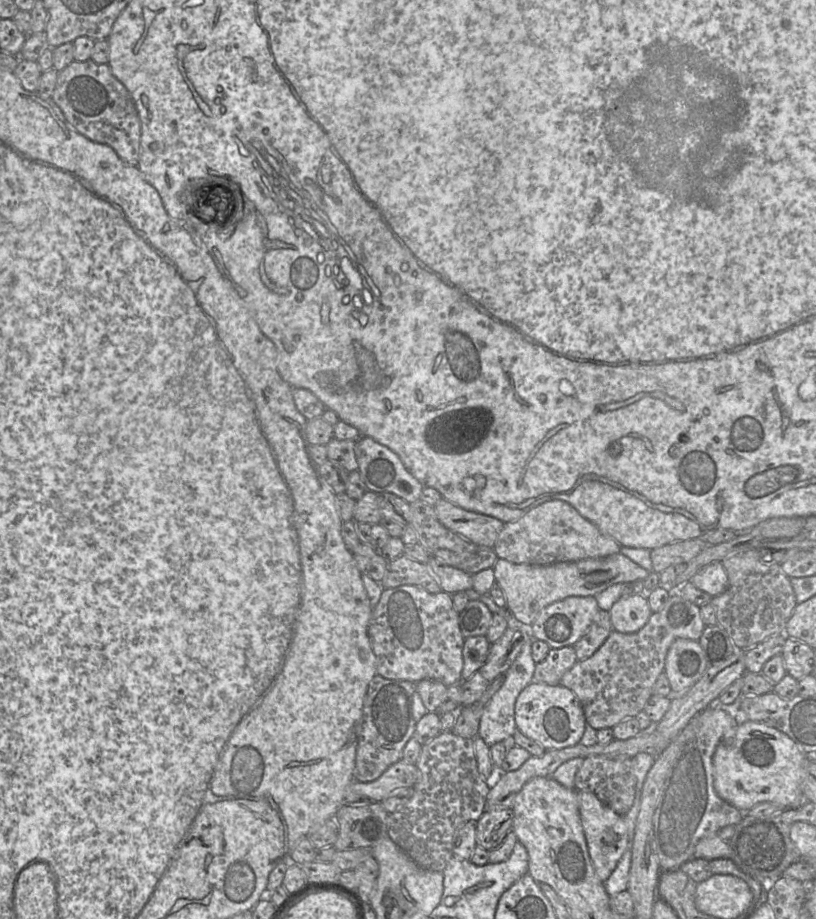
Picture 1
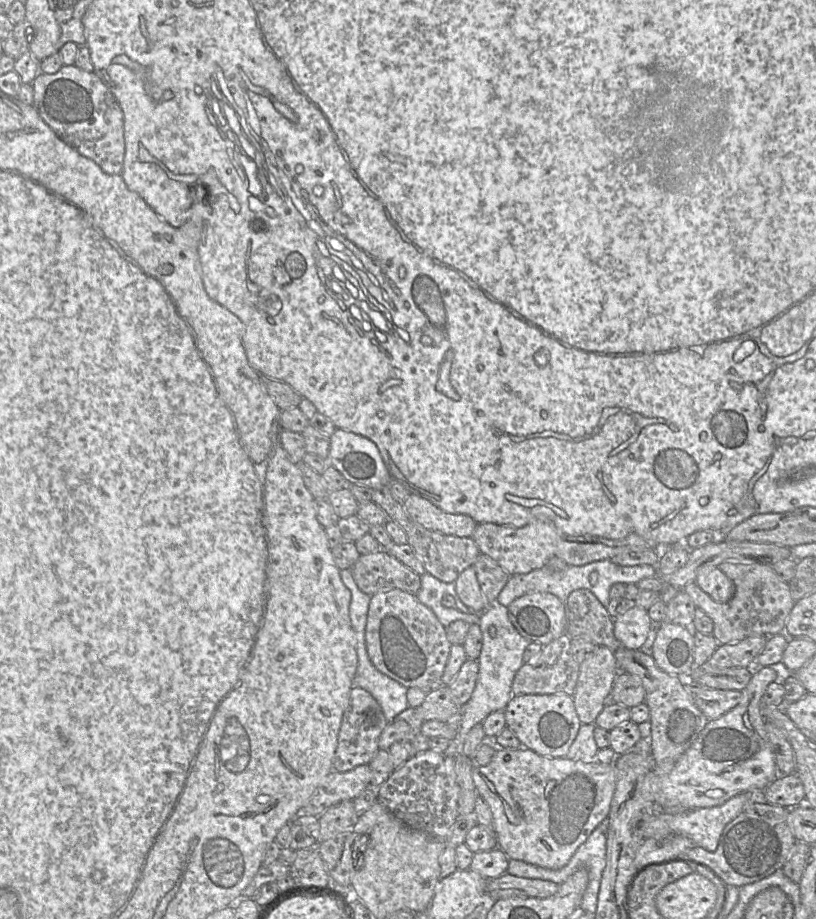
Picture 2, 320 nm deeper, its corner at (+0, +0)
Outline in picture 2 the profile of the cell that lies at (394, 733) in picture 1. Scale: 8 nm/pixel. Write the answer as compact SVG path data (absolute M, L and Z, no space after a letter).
M353 687L341 721L333 770L347 772L357 766L369 764L379 750L378 740L387 724L388 721L375 698L368 691Z

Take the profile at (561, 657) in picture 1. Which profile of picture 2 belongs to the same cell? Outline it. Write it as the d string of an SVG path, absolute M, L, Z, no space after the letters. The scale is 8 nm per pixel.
M564 632L559 638L542 647L536 664L523 663L513 679L512 695L567 694L573 696L580 666L571 652L570 641L571 638Z

